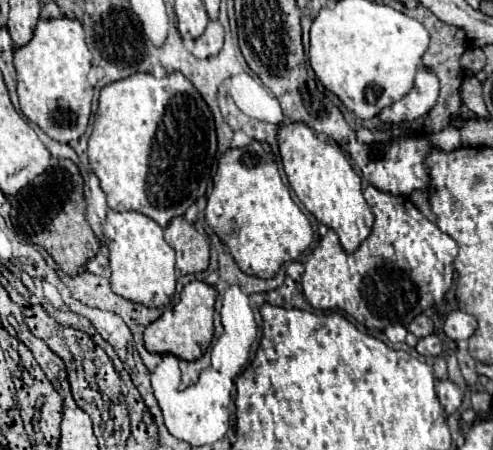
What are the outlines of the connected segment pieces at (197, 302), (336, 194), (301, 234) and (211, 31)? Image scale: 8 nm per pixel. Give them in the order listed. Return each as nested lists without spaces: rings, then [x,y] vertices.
[[[192,281],[184,287],[180,293],[180,303],[176,303],[170,311],[164,311],[160,319],[150,323],[144,331],[144,345],[152,355],[176,355],[178,359],[184,361],[196,361],[200,359],[214,333],[212,317],[214,317],[214,301],[216,301],[216,289],[202,283],[202,281]]]
[[[288,123],[278,127],[278,143],[288,183],[300,203],[318,219],[318,223],[336,231],[346,253],[356,251],[372,233],[374,215],[362,195],[362,181],[342,155],[341,149],[318,139],[318,135],[304,123]]]
[[[254,141],[244,149],[228,149],[220,157],[218,171],[214,175],[214,189],[208,197],[204,215],[206,215],[206,223],[212,227],[212,231],[230,249],[236,265],[246,275],[260,277],[260,279],[272,279],[284,263],[294,261],[298,255],[302,255],[310,247],[312,237],[314,237],[308,217],[292,201],[288,187],[282,183],[282,177],[280,177],[280,171],[278,171],[270,145],[262,143],[262,141]]]
[[[210,21],[204,35],[194,41],[192,53],[196,57],[200,57],[200,59],[206,59],[206,57],[218,55],[222,45],[224,45],[224,29],[222,29],[222,25],[218,21]]]

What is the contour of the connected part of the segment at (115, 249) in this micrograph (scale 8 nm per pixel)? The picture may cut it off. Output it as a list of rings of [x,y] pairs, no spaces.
[[[110,211],[104,225],[104,237],[110,249],[110,285],[112,291],[128,301],[144,303],[144,307],[164,307],[175,295],[176,271],[174,271],[174,249],[164,241],[164,231],[150,217],[126,211]]]

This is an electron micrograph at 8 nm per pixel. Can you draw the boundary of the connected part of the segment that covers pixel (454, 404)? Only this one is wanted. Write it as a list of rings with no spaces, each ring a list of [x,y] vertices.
[[[446,379],[446,381],[436,381],[436,395],[438,395],[442,407],[446,409],[446,413],[452,415],[462,405],[464,391],[456,383]]]

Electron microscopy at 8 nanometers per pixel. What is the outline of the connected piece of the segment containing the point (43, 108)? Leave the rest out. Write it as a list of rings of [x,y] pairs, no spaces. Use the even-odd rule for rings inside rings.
[[[48,19],[38,21],[34,29],[34,37],[28,45],[18,47],[14,55],[14,67],[18,73],[18,99],[22,113],[38,125],[50,139],[58,143],[70,143],[84,135],[90,119],[92,107],[92,85],[88,81],[88,71],[92,67],[92,55],[84,41],[84,29],[78,19]]]

